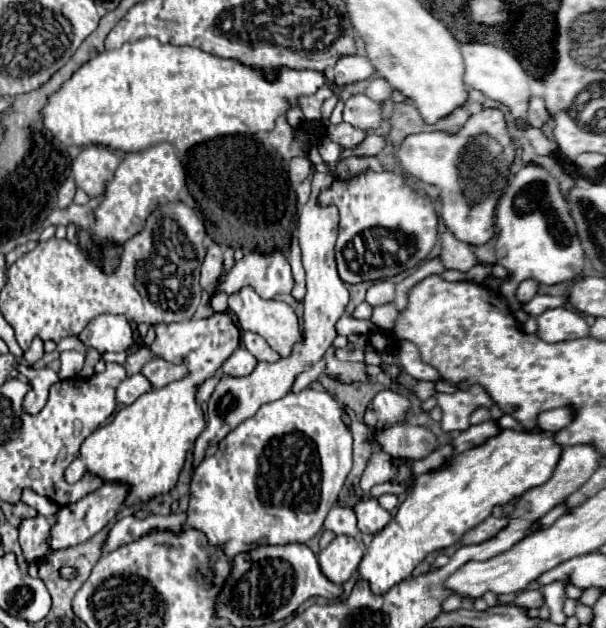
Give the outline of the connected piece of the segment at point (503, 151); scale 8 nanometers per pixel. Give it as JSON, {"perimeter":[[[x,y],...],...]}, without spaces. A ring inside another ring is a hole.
{"perimeter":[[[482,108],[478,114],[472,114],[468,122],[454,134],[448,132],[420,132],[406,136],[398,150],[400,164],[404,172],[416,176],[426,184],[434,184],[440,190],[442,200],[442,220],[448,230],[466,244],[486,244],[494,234],[494,208],[506,186],[510,166],[516,158],[516,146],[512,144],[512,136],[508,132],[508,124],[504,112],[500,108]]]}

